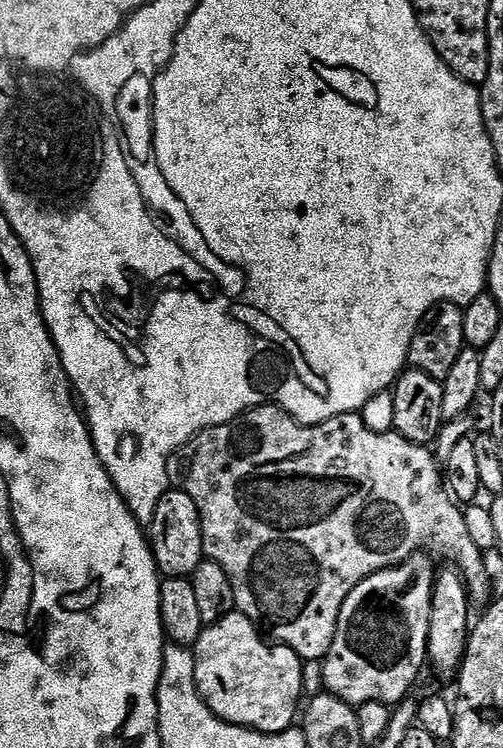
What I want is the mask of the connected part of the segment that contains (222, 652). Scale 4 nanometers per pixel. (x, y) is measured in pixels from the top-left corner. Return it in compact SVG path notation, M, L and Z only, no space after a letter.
M239 610L232 612L226 618L222 618L216 624L210 624L205 627L204 633L200 636L200 640L196 643L196 688L200 691L200 696L208 705L208 709L218 717L219 720L225 720L228 724L237 724L240 728L250 728L254 732L287 732L293 727L292 724L297 723L298 713L302 708L302 700L300 704L300 695L304 692L304 668L305 661L301 660L298 654L294 654L294 650L290 650L285 644L269 643L262 635L259 628L253 624L250 618L243 616Z

